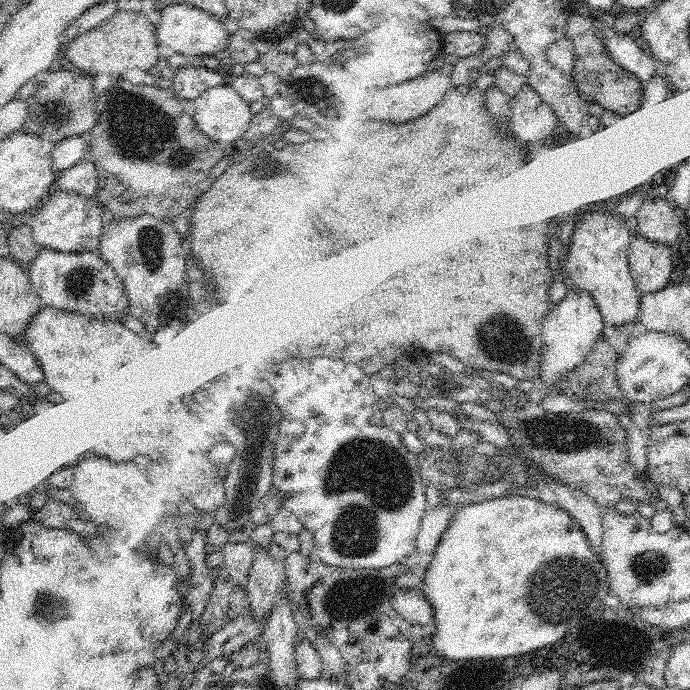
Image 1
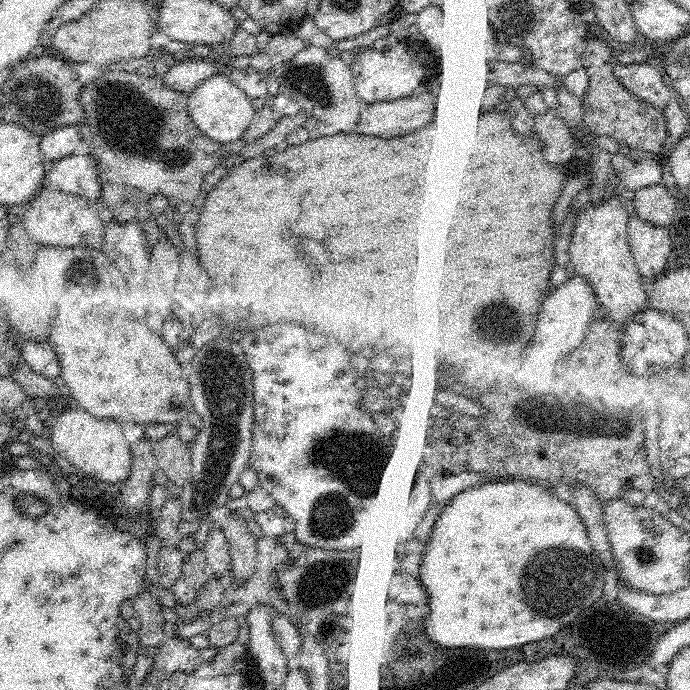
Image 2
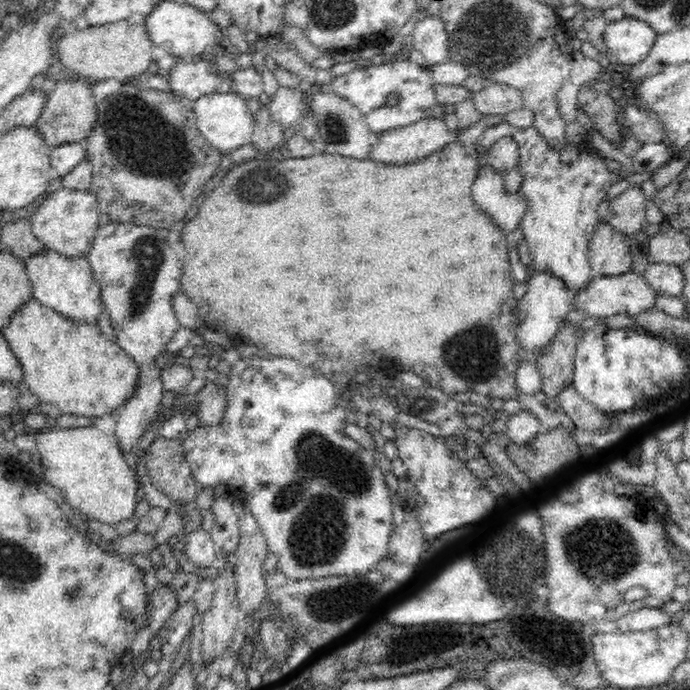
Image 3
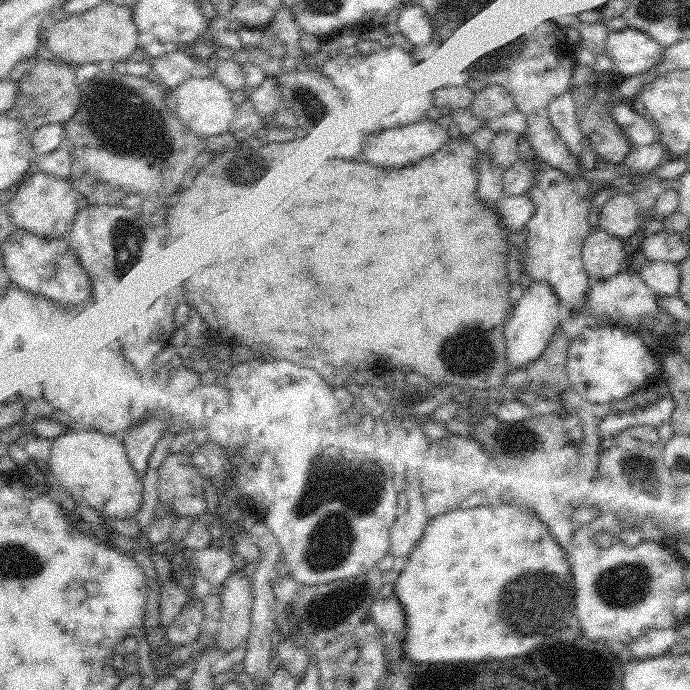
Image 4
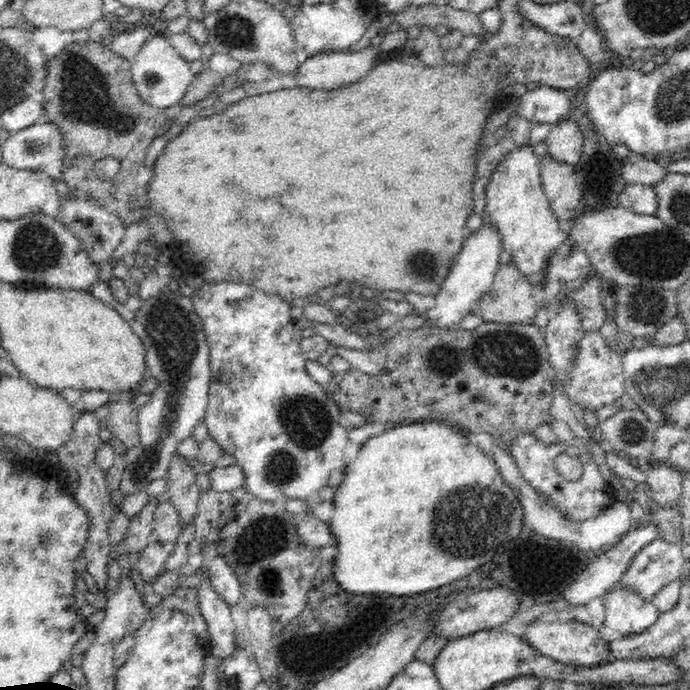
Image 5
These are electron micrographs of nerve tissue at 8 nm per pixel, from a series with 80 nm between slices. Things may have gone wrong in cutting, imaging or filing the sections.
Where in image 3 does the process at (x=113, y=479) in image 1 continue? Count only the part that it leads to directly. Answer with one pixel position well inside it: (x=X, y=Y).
(x=89, y=469)

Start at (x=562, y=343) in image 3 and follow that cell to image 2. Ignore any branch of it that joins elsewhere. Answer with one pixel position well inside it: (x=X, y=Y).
(x=598, y=363)

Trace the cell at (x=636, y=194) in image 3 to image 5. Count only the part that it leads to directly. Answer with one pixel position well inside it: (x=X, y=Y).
(x=565, y=141)

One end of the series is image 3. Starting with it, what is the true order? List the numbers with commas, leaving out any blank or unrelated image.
3, 4, 1, 2, 5

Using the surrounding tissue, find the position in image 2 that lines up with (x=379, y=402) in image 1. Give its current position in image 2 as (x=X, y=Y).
(x=360, y=383)

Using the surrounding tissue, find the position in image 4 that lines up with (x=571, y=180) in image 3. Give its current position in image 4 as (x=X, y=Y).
(x=567, y=184)

